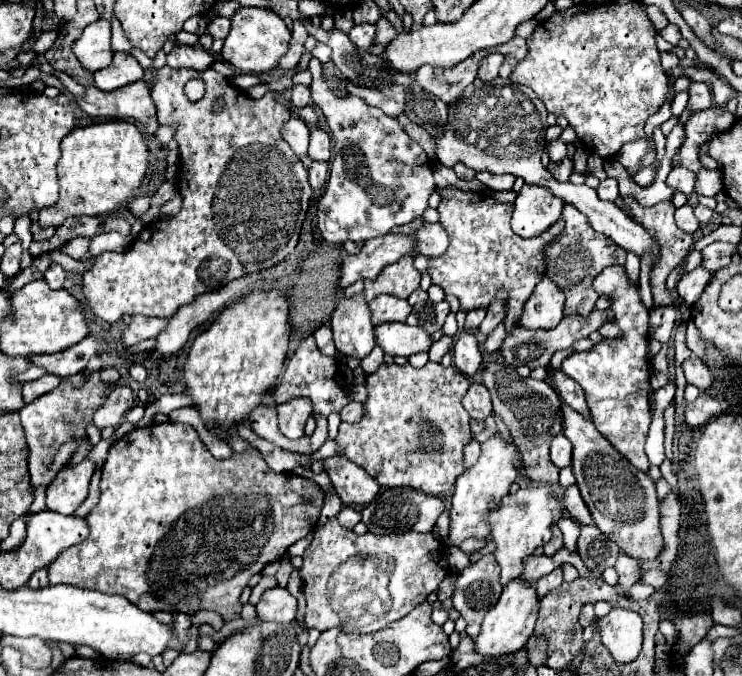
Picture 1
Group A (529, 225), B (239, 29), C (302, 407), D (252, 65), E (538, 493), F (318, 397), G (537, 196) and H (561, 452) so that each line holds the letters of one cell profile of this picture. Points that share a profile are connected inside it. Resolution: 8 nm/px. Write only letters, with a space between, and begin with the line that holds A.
A G
B D
C
E
F
H

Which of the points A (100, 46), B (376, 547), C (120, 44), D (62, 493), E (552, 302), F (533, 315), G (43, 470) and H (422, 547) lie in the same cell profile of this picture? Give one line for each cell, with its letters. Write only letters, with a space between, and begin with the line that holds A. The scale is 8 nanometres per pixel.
A
B H
C
D
E F
G

